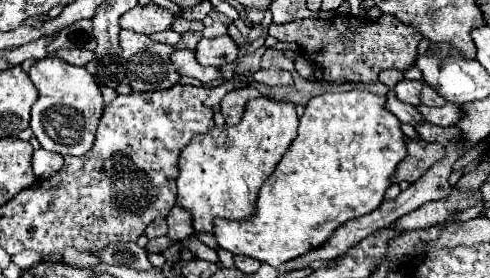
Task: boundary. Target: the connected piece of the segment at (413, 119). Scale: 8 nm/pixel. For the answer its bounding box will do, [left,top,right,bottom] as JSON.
[387,90,425,126]

